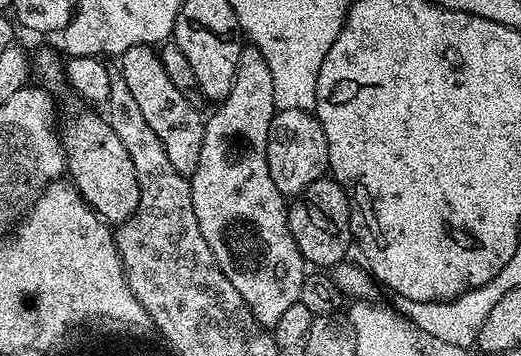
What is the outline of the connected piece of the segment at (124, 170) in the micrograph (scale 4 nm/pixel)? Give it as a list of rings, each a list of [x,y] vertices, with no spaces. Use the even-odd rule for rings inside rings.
[[[95,111],[81,118],[80,124],[68,124],[60,132],[60,143],[64,145],[66,172],[77,192],[89,206],[99,214],[100,219],[112,226],[119,226],[138,210],[138,174],[134,174],[134,162],[122,146],[122,138],[114,134],[103,115],[95,116]]]

